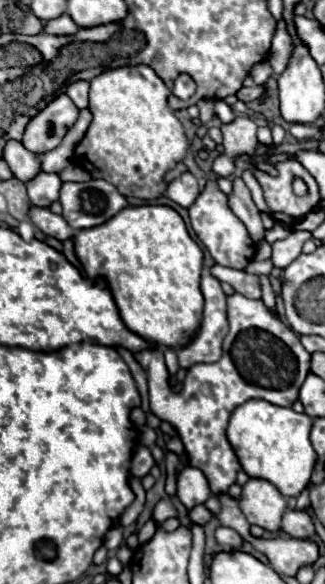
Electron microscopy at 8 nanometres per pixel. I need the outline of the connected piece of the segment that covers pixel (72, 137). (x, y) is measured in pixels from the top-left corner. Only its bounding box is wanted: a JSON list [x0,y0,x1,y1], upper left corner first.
[41,109,91,173]

